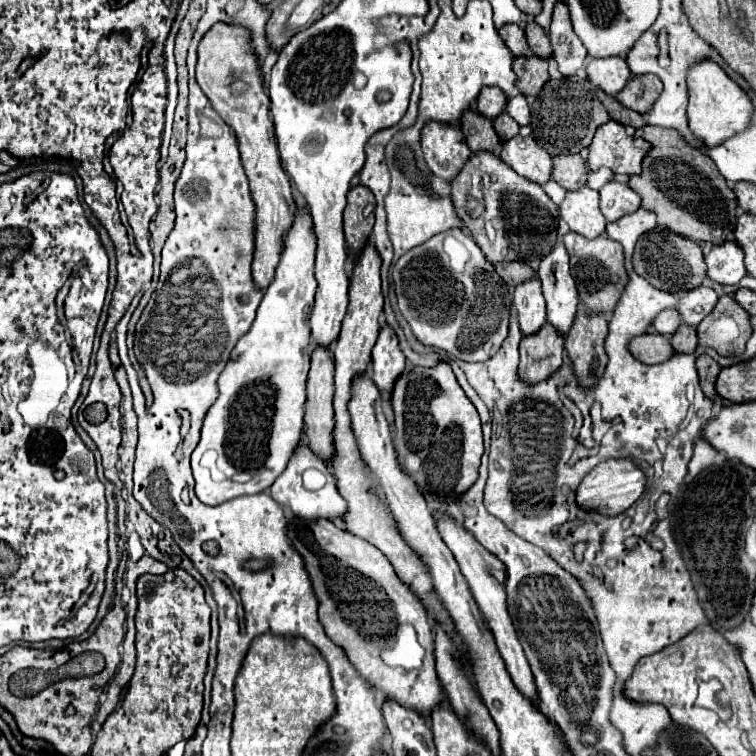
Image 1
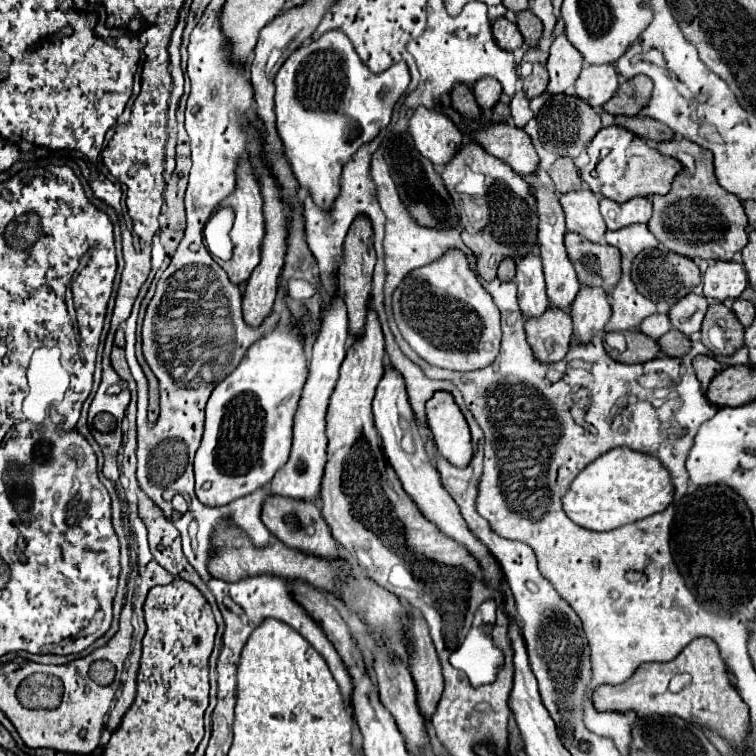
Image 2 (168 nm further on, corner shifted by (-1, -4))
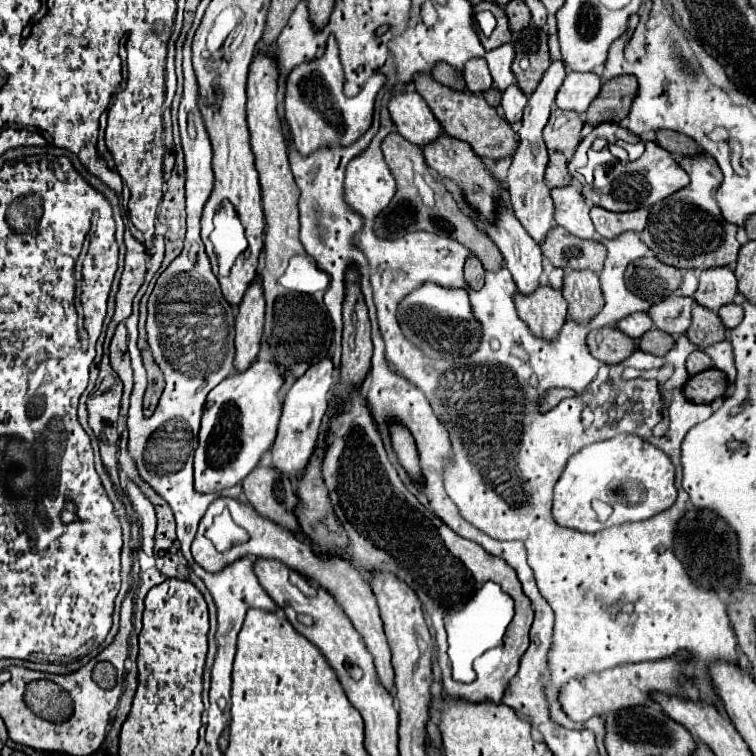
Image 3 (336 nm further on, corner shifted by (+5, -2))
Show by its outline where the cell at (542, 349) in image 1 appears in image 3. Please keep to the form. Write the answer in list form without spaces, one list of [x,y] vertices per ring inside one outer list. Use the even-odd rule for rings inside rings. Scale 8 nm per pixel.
[[[540,286],[536,294],[514,296],[518,316],[530,332],[538,338],[544,338],[548,342],[554,342],[558,338],[560,328],[566,322],[566,300],[560,290],[552,290],[550,286]]]

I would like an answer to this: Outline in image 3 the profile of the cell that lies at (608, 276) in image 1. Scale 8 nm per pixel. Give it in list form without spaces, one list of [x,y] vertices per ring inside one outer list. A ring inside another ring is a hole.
[[[556,226],[542,242],[542,254],[558,268],[592,270],[600,274],[606,260],[606,246],[598,240],[580,240]]]

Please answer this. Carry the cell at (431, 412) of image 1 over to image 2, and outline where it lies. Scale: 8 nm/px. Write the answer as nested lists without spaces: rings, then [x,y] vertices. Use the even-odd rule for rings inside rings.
[[[436,392],[426,402],[426,416],[440,454],[454,466],[466,466],[474,456],[470,430],[452,394]]]

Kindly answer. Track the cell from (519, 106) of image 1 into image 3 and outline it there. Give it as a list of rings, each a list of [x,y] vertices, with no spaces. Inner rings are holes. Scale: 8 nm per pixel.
[[[512,84],[512,86],[502,94],[502,110],[504,110],[506,120],[508,120],[510,124],[520,122],[524,106],[526,106],[526,96],[524,96],[524,92],[522,92],[516,84]]]

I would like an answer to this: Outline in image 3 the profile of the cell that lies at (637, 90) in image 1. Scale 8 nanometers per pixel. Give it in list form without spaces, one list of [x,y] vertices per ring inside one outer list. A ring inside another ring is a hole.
[[[616,76],[608,80],[592,106],[586,110],[588,124],[620,122],[628,116],[630,106],[638,92],[638,80],[634,76]]]

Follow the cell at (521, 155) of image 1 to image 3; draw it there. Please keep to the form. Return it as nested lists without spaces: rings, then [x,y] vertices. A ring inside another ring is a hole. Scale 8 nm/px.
[[[430,74],[416,76],[414,86],[416,86],[416,92],[420,92],[420,96],[428,102],[430,110],[434,112],[434,116],[442,124],[442,128],[446,128],[448,136],[468,142],[474,148],[474,152],[482,158],[492,158],[492,160],[512,158],[512,154],[516,152],[516,146],[518,146],[516,132],[510,128],[508,122],[504,122],[504,118],[498,114],[498,110],[494,110],[482,96],[474,96],[470,92],[458,94],[454,90],[448,90],[446,86],[436,84]]]

